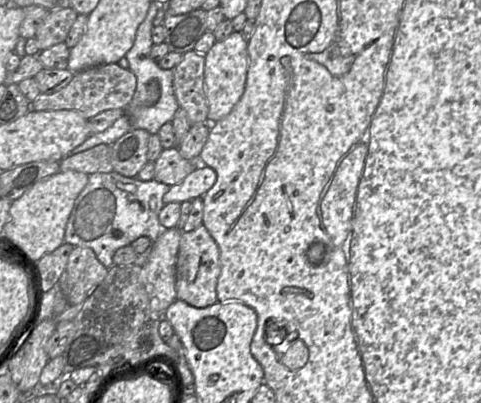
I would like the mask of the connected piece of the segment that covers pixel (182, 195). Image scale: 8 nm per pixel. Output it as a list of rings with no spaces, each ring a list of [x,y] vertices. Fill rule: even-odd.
[[[196,162],[195,169],[178,184],[170,186],[163,196],[165,204],[192,201],[202,197],[216,182],[217,174],[214,169]]]

